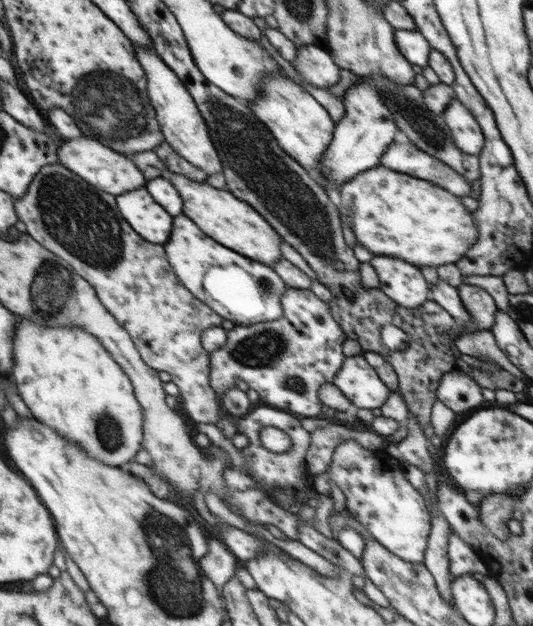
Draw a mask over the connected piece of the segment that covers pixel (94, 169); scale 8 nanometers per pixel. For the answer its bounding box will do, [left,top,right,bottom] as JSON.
[58,138,146,196]

